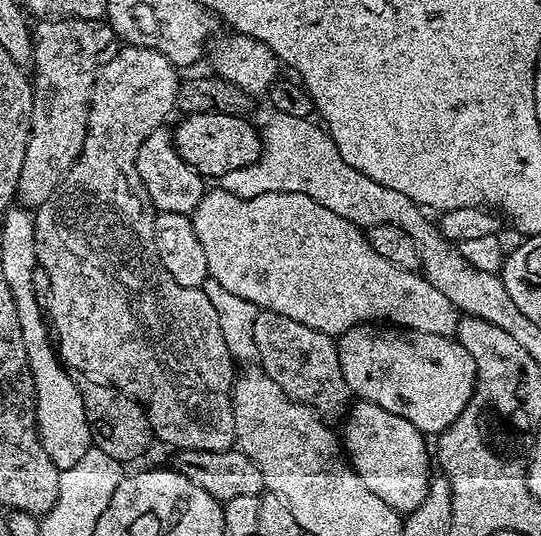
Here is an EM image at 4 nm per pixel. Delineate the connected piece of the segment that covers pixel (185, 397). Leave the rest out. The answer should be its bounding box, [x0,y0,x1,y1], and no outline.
[35,47,238,452]

